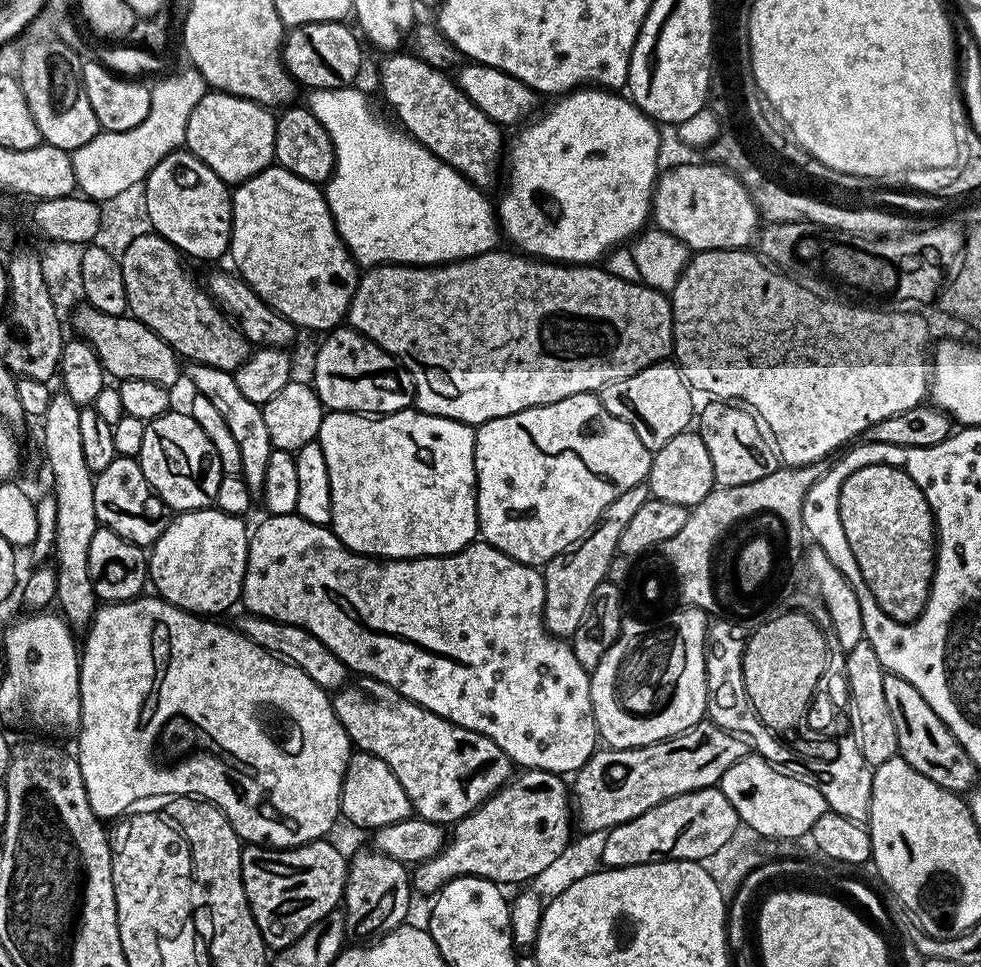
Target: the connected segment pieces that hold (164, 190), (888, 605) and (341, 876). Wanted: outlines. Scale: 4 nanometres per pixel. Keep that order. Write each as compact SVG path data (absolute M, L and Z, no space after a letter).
M177 150L154 170L144 181L146 207L157 236L165 236L185 257L216 260L229 251L232 242L232 192L206 162L187 150Z
M862 462L862 466L854 468L844 476L844 480L840 480L836 504L842 508L844 532L850 538L850 546L858 557L860 570L873 591L875 602L895 621L912 623L924 612L925 601L931 592L938 551L936 522L921 488L910 474L898 470L894 462Z
M327 839L312 840L296 848L265 848L248 844L240 849L242 886L252 907L258 930L269 949L290 946L314 922L337 911L344 898L348 860Z

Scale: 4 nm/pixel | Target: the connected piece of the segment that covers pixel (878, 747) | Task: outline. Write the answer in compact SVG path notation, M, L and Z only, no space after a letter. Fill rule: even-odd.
M860 640L854 650L847 652L844 677L847 680L847 695L850 702L852 698L852 708L856 711L854 739L869 766L891 760L898 752L898 730L894 730L894 718L890 715L890 705L886 703L882 687L885 675L882 662L878 662L878 654L874 654L874 646L870 646L868 640Z

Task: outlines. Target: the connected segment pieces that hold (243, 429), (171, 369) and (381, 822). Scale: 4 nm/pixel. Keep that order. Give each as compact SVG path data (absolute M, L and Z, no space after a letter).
M189 363L186 368L186 380L193 384L195 395L202 398L210 398L210 402L218 414L222 414L222 419L226 421L226 427L230 430L230 435L234 437L234 442L238 442L238 450L242 457L242 470L240 475L243 476L246 486L254 494L263 493L264 483L266 482L266 465L273 446L270 442L270 434L266 430L266 418L264 409L259 404L250 402L242 390L238 390L238 382L235 375L226 370L218 370L214 366L205 364Z
M80 306L71 313L75 335L92 345L109 377L116 376L117 381L145 380L155 384L172 386L182 376L182 360L176 351L154 330L150 330L142 321L131 314L111 316L99 312L91 306Z
M356 750L349 756L344 771L340 791L340 814L345 821L348 819L360 828L375 830L409 819L413 810L412 803L406 798L406 790L402 790L402 782L394 778L394 770L390 770L390 766L382 762L382 758L374 758L374 754Z

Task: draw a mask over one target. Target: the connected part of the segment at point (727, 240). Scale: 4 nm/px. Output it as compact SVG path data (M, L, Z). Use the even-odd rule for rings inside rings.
M703 163L680 164L669 172L659 173L656 186L652 189L650 209L650 216L655 227L661 232L668 232L674 238L678 238L693 253L715 252L717 248L747 249L751 245L748 243L751 240L753 243L757 239L758 229L762 224L762 217L756 211L756 203L750 198L742 182L738 182L738 178L734 178L734 174L730 174L721 164Z

